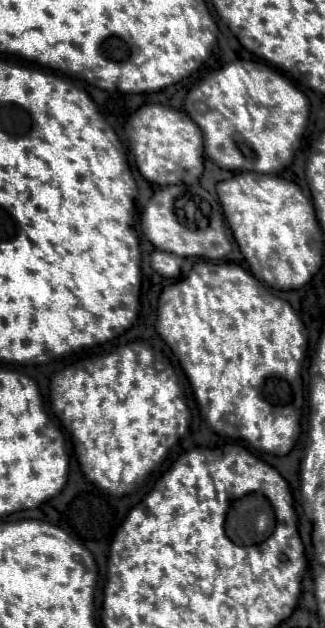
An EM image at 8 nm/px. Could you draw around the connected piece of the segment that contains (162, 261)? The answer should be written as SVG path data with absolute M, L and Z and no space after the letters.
M155 250L151 254L151 268L163 278L179 278L179 258L175 254Z

